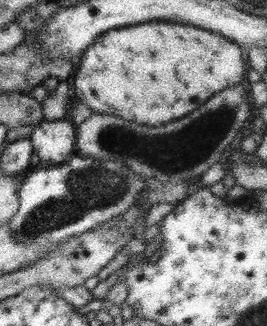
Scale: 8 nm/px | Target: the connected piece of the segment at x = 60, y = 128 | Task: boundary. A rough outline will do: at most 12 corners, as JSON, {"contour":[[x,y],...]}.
{"contour":[[68,119],[33,127],[33,150],[44,163],[76,153],[76,128]]}

